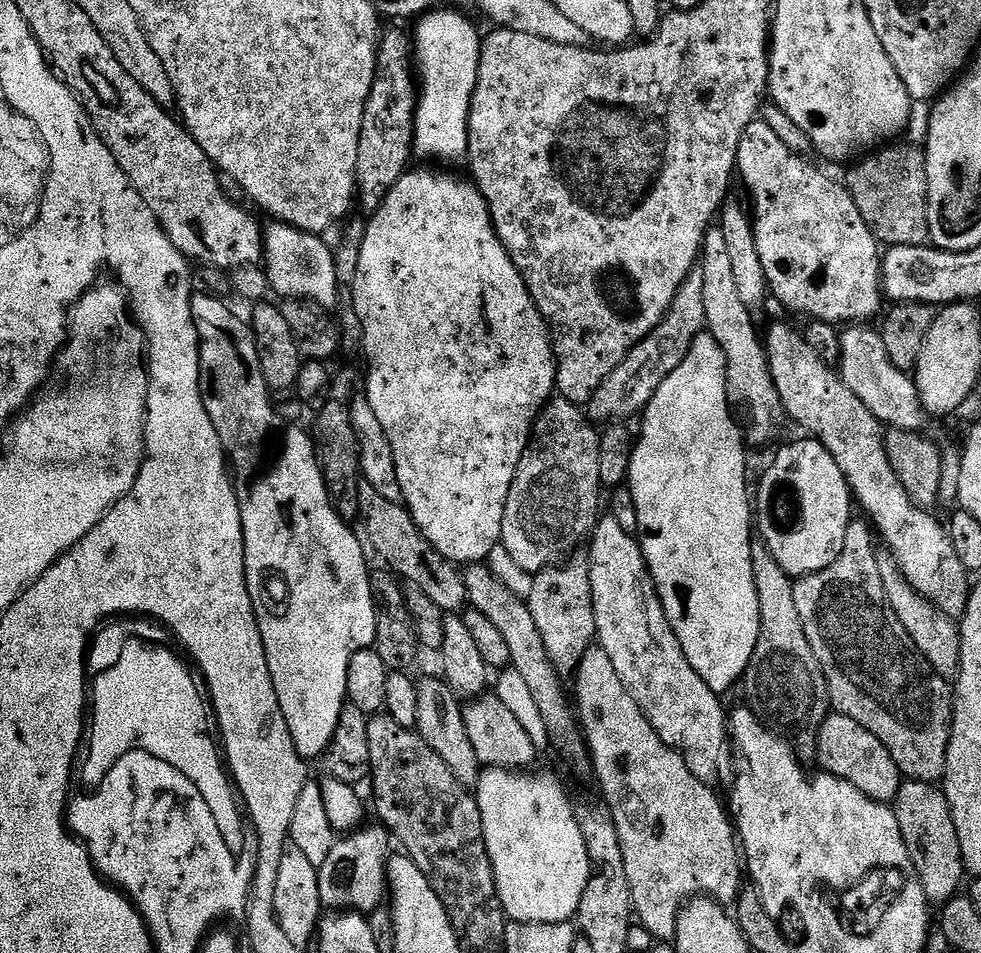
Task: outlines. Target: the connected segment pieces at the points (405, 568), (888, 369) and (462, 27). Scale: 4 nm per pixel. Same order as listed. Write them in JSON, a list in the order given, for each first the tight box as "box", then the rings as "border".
[{"box":[360,483,469,614],"border":[[[365,483],[360,489],[360,511],[362,521],[368,527],[367,543],[376,547],[377,554],[393,568],[389,568],[393,573],[399,574],[405,581],[408,579],[416,587],[413,589],[430,598],[445,614],[459,613],[460,607],[469,603],[461,569],[424,539],[420,527],[412,520],[403,503],[384,498],[378,490],[374,490],[374,486]]]},{"box":[838,327,926,430],"border":[[[848,327],[840,333],[838,365],[840,377],[844,379],[846,386],[850,386],[850,390],[854,390],[854,394],[858,394],[862,402],[866,402],[866,410],[870,410],[870,414],[874,414],[881,425],[909,430],[923,429],[926,413],[920,405],[915,379],[898,366],[894,366],[894,362],[890,362],[890,354],[886,354],[886,346],[875,327]]]},{"box":[414,6,481,161],"border":[[[443,6],[423,13],[415,24],[414,68],[418,73],[415,155],[463,161],[468,154],[468,111],[478,82],[481,33],[476,33],[475,26],[462,13]]]}]

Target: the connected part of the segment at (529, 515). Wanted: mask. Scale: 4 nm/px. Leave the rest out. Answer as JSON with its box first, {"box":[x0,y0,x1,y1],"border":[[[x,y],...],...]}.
{"box":[502,398,602,574],"border":[[[553,398],[544,405],[528,445],[518,462],[518,470],[514,482],[510,486],[510,494],[506,498],[506,510],[502,518],[502,548],[528,574],[540,572],[553,562],[559,561],[563,552],[571,550],[575,544],[589,539],[596,521],[601,515],[600,492],[602,485],[598,474],[598,458],[600,457],[600,432],[597,425],[589,420],[585,409],[579,404],[563,398]]]}

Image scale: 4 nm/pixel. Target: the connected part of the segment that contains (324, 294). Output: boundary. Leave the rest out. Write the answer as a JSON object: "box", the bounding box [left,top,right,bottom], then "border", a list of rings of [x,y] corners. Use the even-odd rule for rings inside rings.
{"box":[262,222,341,310],"border":[[[272,222],[272,225],[263,229],[264,234],[264,258],[262,267],[268,276],[268,283],[273,293],[277,292],[280,298],[291,298],[294,300],[312,300],[318,306],[329,310],[337,307],[341,284],[336,281],[334,270],[333,249],[328,248],[320,234],[315,232],[304,232],[293,224],[285,222]]]}

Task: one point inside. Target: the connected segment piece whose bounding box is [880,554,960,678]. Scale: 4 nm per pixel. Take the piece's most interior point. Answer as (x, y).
(937, 636)

